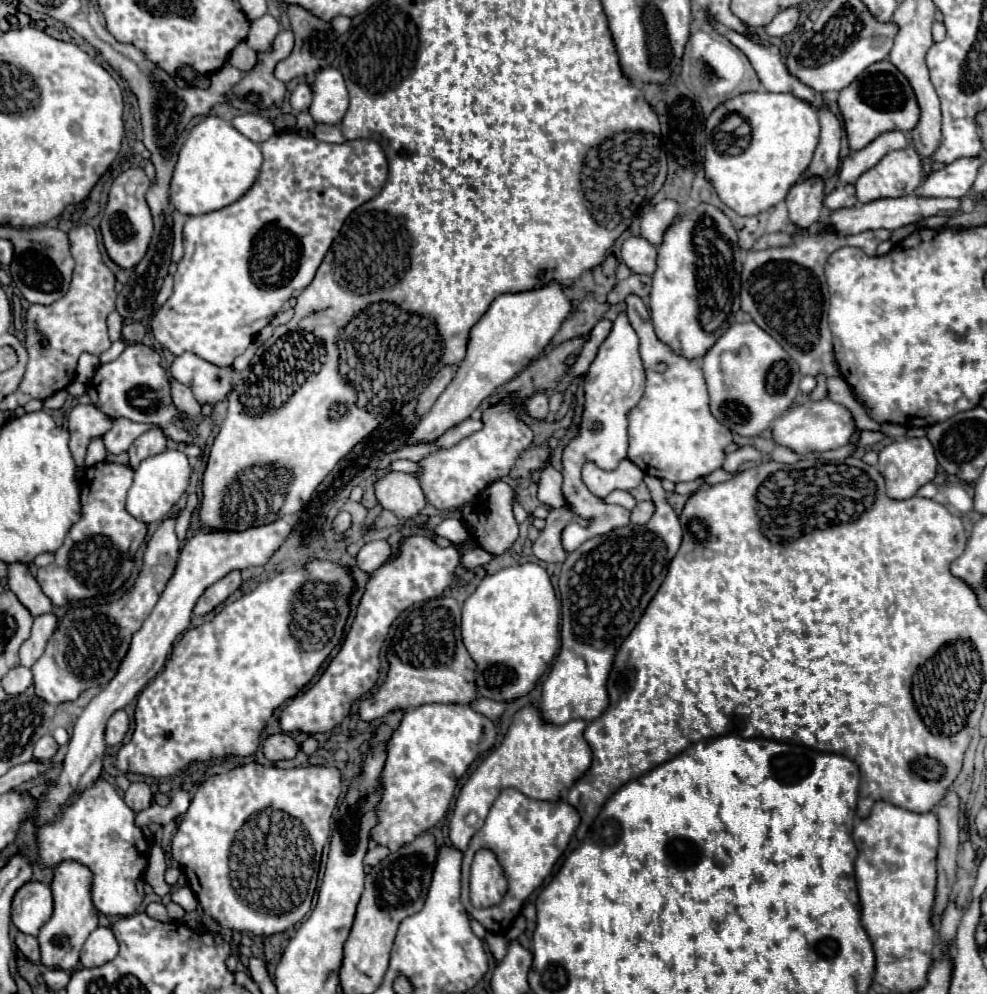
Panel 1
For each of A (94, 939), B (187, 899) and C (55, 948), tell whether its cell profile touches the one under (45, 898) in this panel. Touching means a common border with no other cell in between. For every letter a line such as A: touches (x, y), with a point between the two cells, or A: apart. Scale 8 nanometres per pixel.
A: apart
B: apart
C: touches (52, 911)

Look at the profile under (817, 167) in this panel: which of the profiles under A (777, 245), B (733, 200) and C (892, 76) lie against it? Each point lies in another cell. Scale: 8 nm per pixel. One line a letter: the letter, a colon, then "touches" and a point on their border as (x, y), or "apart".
A: apart
B: touches (817, 142)
C: touches (841, 120)

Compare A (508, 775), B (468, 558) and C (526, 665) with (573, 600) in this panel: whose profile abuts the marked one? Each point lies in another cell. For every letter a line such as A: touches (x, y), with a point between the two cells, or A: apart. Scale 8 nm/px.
A: touches (560, 723)
B: apart
C: touches (560, 637)

